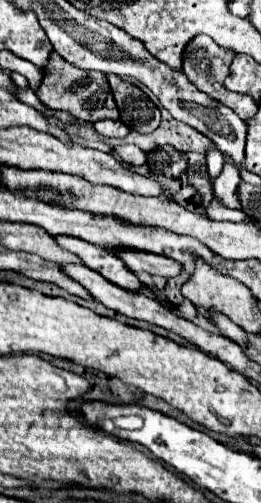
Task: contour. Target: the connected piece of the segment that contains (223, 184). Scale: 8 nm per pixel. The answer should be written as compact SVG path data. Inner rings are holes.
M225 163L223 173L213 183L213 193L225 207L239 209L239 191L237 191L239 183L241 183L239 171L233 165Z

